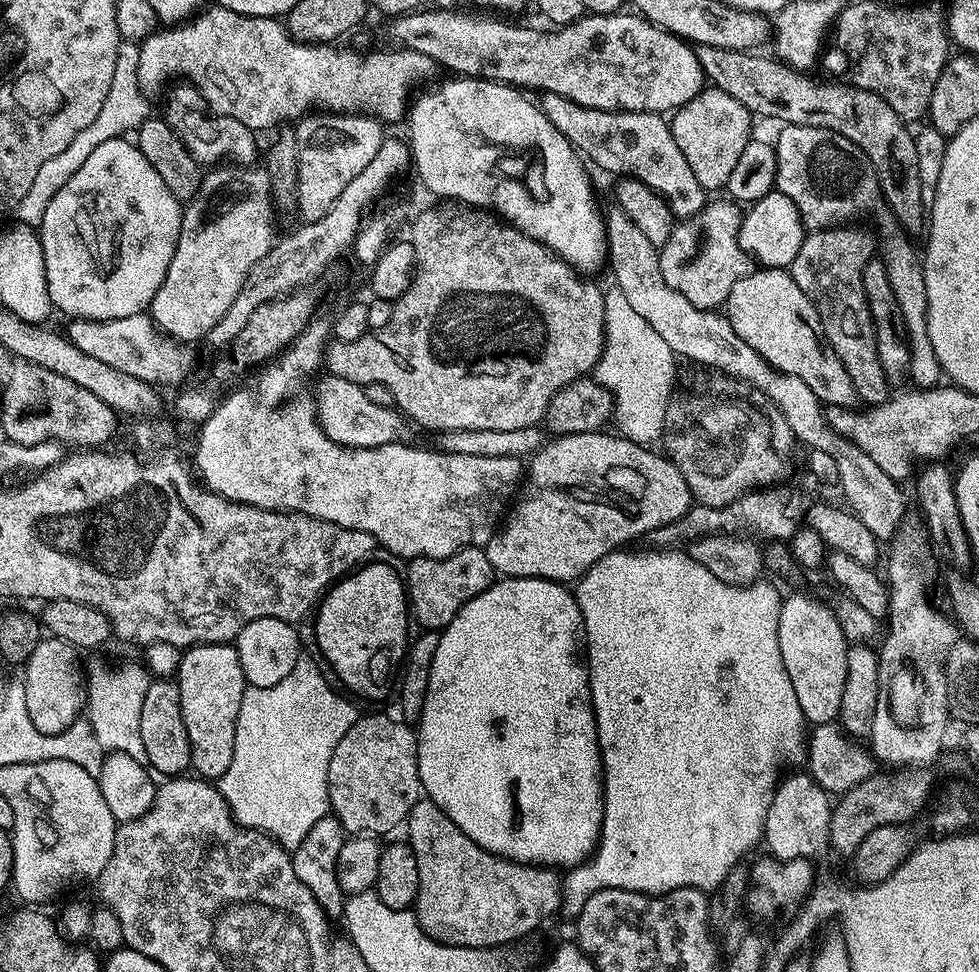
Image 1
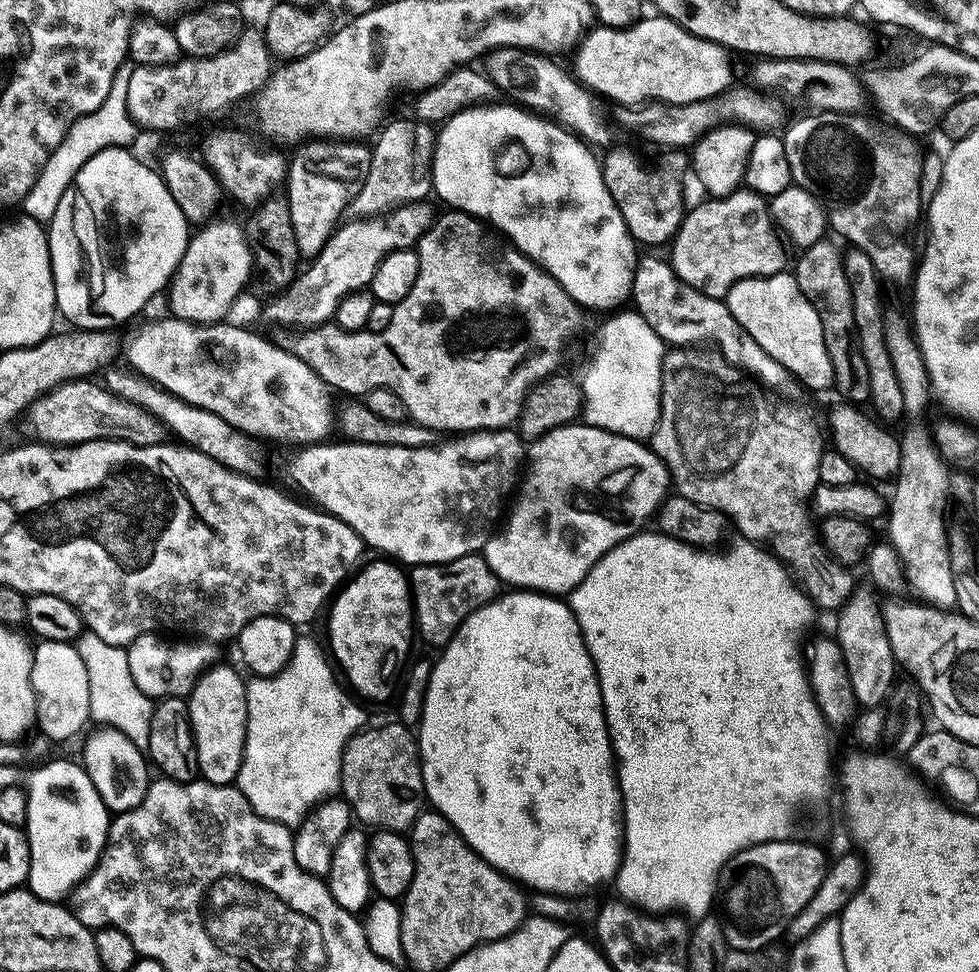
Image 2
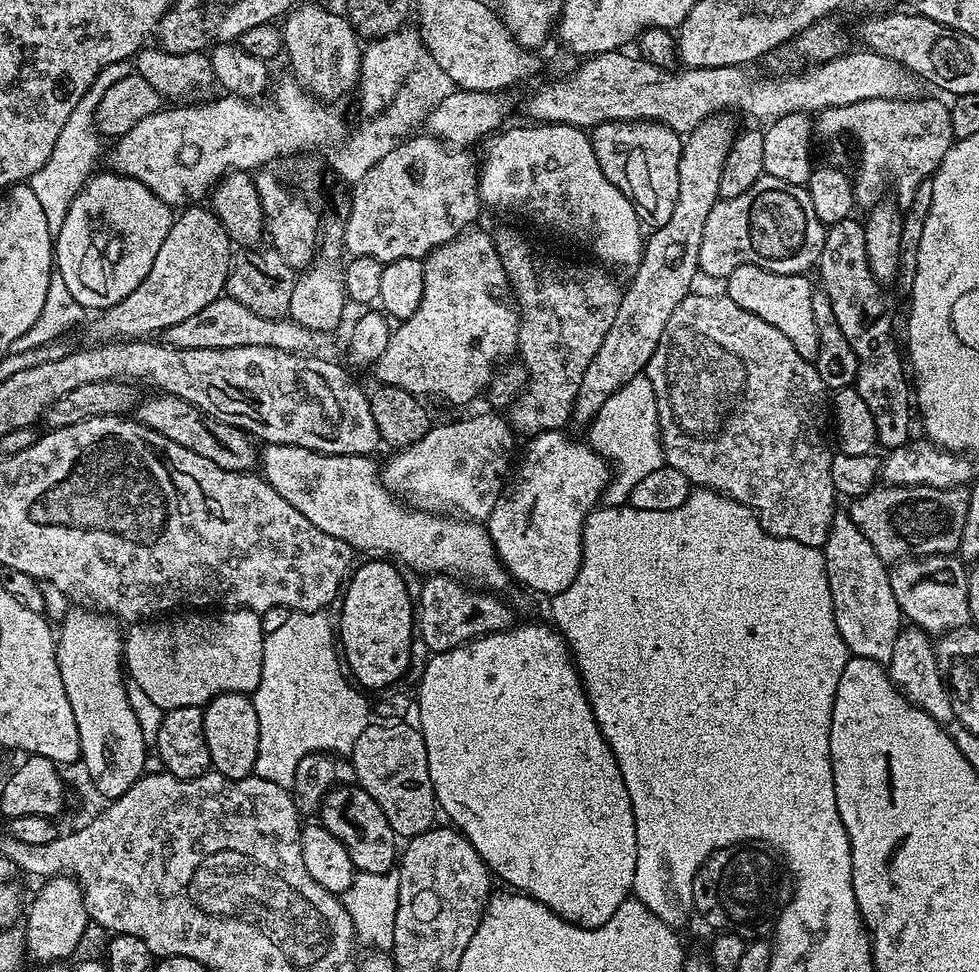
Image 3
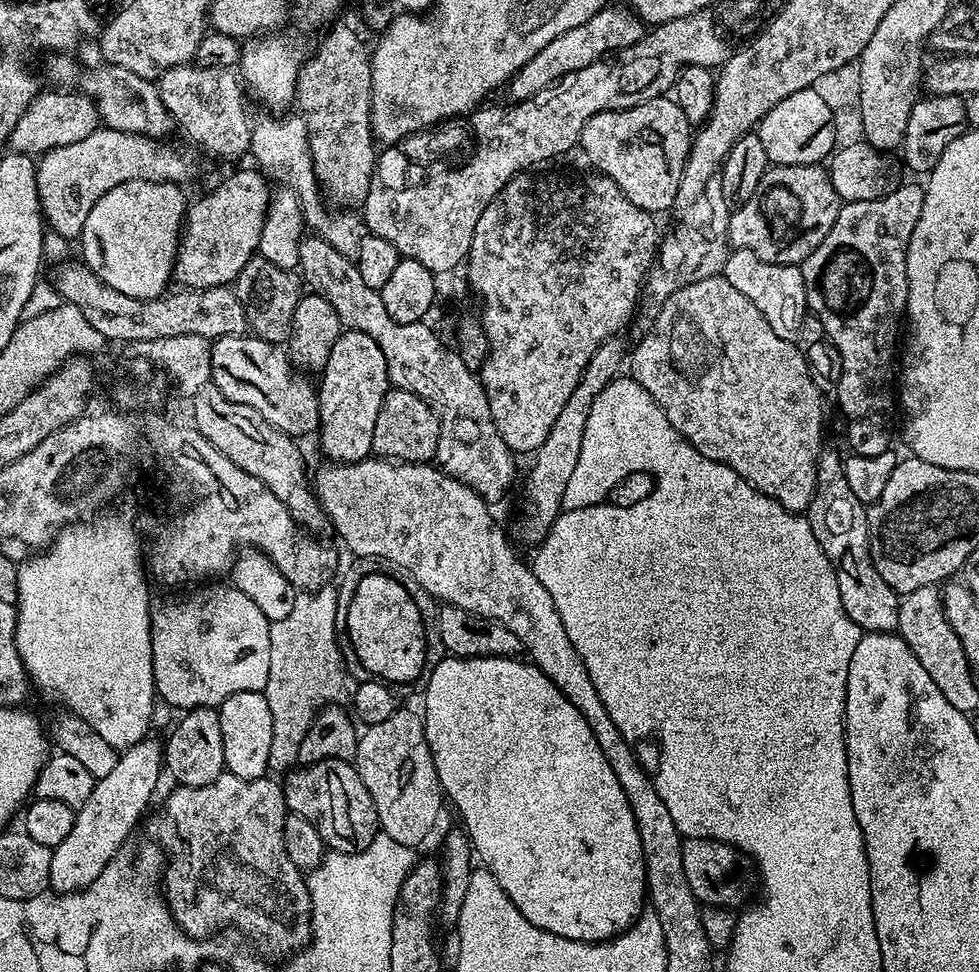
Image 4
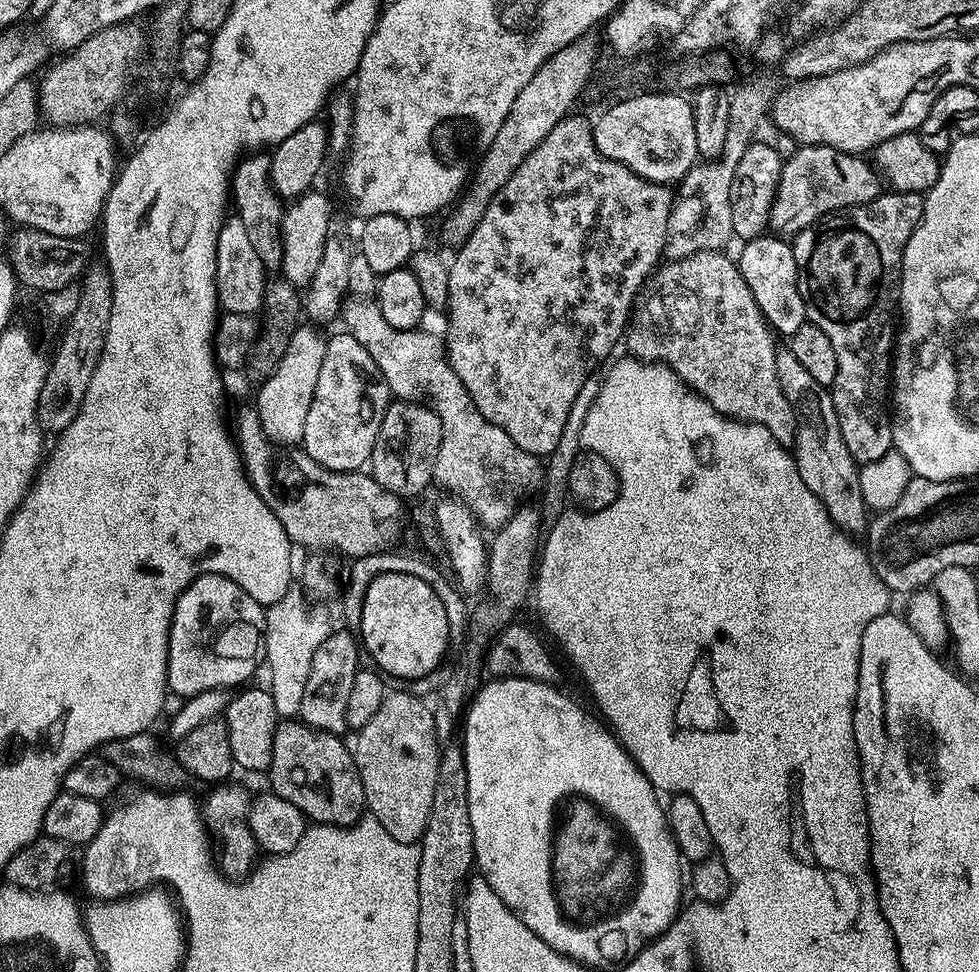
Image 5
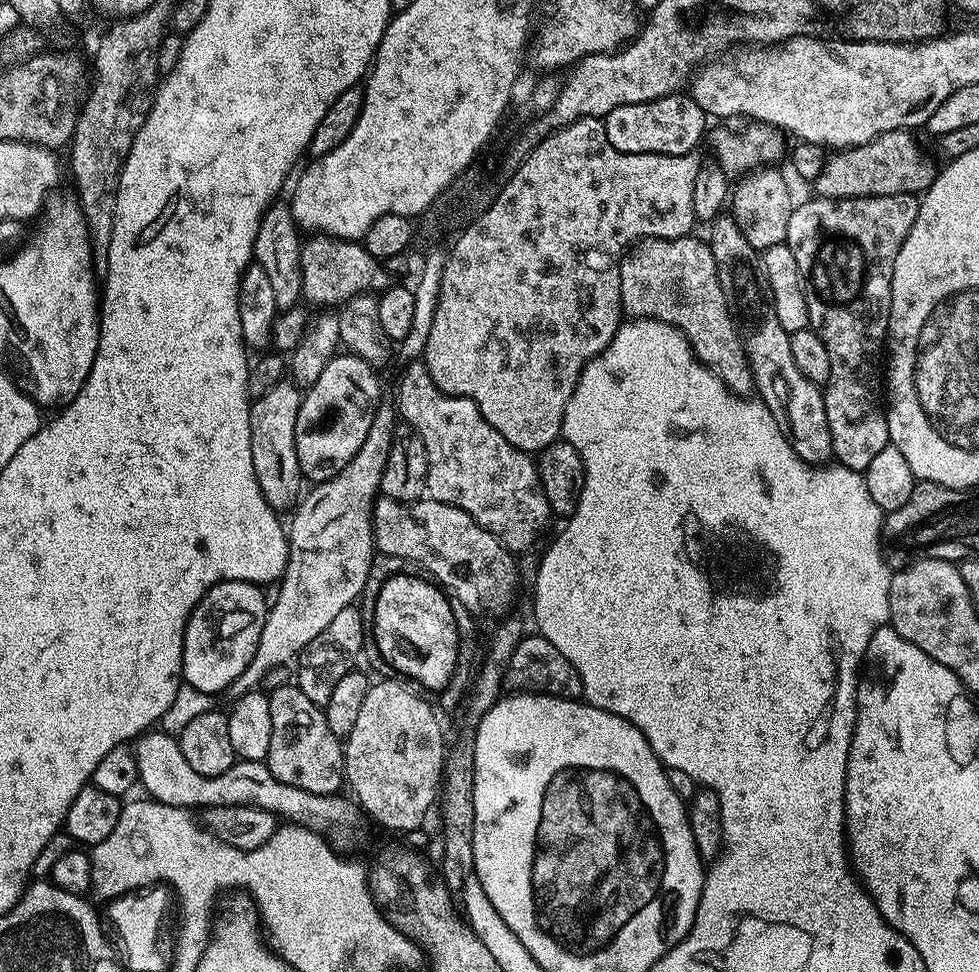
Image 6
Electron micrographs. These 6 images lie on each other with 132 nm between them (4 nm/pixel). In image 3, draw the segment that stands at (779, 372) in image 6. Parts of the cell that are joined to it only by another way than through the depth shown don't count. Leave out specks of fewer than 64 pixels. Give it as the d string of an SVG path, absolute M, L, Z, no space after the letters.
M837 511L822 549L824 569L830 582L830 598L834 602L834 622L842 642L846 642L852 656L870 658L888 665L894 654L894 642L902 627L902 613L890 590L889 569L878 558L874 546L866 542L866 534L854 526L847 511Z

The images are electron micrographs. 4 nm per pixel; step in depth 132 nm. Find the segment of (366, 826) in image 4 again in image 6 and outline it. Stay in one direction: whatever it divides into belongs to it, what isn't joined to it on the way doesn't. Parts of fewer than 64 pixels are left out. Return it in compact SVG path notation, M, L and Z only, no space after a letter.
M287 682L270 692L270 750L268 769L286 782L286 786L298 786L310 794L335 796L345 787L344 745L341 737L330 730L321 705L310 702L295 683Z

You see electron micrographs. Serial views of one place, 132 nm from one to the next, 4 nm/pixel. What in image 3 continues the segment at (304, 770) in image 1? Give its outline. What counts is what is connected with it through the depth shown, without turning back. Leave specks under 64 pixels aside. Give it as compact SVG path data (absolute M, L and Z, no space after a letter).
M289 611L278 630L267 633L262 650L262 678L255 692L251 693L254 714L258 714L258 758L255 775L266 778L278 786L291 789L298 762L312 752L327 752L341 758L352 751L354 742L370 723L370 700L363 691L346 675L338 640L334 635L334 624L324 617L323 611Z

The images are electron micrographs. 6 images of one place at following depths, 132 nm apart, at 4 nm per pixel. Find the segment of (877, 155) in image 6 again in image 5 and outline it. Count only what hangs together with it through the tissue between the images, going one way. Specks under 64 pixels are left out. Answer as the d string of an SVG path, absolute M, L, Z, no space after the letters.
M806 144L795 150L797 152L789 160L787 157L780 166L780 181L768 219L768 227L775 235L781 238L795 238L812 224L818 224L821 220L854 208L858 204L868 204L881 195L882 181L876 175L875 167L867 159L850 152L839 152L837 148L825 144Z

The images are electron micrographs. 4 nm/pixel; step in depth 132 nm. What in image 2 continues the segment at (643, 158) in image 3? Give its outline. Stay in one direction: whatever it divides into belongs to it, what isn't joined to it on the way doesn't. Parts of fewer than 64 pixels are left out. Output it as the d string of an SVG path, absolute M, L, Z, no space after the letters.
M612 146L602 156L604 181L606 190L610 190L610 198L618 206L622 218L626 222L628 232L637 245L664 244L667 245L680 229L680 221L684 218L684 188L680 180L668 168L651 168L640 161L636 152L628 148Z

